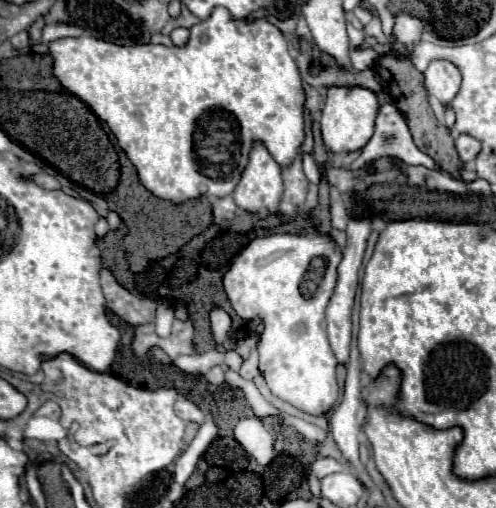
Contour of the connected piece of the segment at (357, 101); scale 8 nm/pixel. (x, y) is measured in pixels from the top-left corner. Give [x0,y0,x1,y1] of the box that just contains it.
[321,87,379,153]

